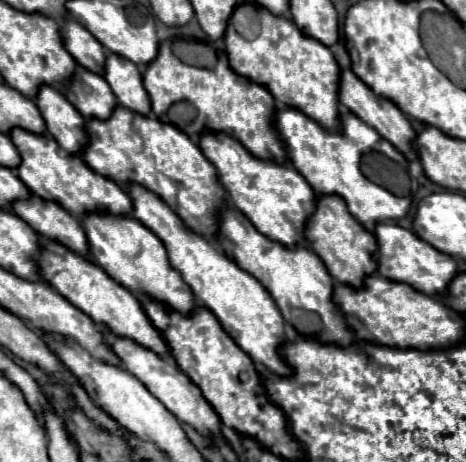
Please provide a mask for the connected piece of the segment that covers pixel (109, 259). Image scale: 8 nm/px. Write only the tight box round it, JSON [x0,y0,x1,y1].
[84,214,196,316]

